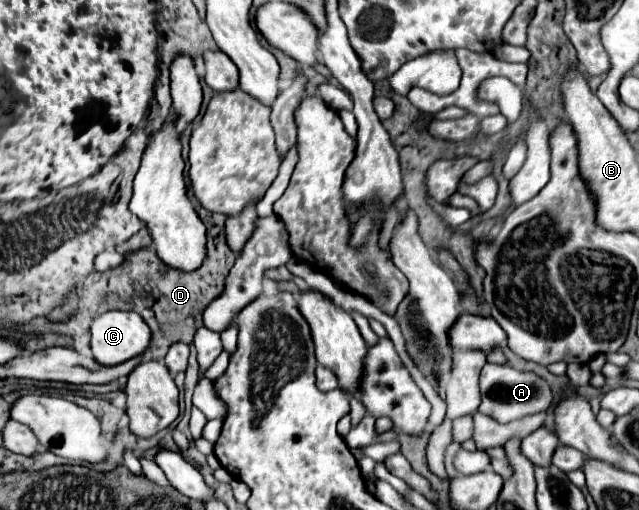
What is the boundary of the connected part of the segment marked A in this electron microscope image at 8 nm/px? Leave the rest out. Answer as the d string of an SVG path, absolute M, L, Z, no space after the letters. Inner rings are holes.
M486 362L480 372L480 392L482 392L482 406L480 414L494 418L500 424L536 414L536 412L548 412L554 404L554 394L548 382L534 374L534 372L520 372L506 364L490 364Z

